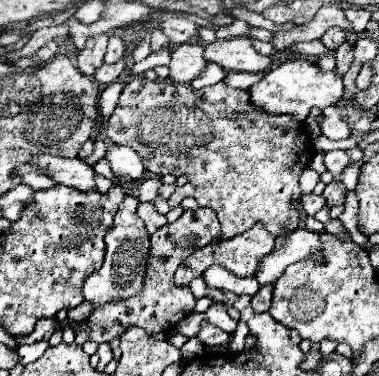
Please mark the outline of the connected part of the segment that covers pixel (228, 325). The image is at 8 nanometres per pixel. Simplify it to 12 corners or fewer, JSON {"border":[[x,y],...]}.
{"border":[[219,302],[207,308],[207,322],[233,332],[237,322]]}

